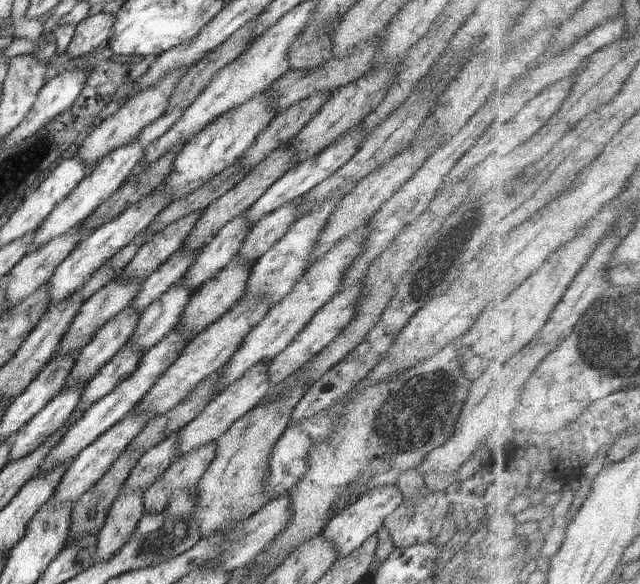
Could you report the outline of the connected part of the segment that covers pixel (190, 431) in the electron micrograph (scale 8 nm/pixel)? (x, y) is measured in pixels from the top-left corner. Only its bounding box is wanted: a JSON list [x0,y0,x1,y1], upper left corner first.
[179,360,271,455]

